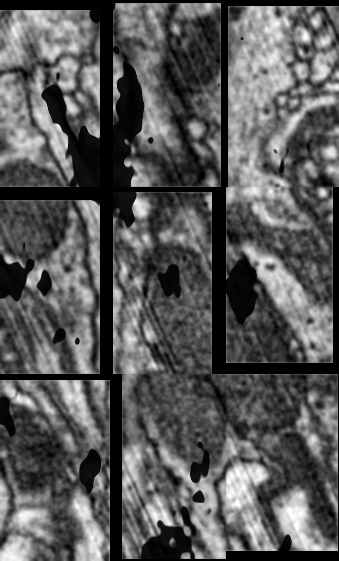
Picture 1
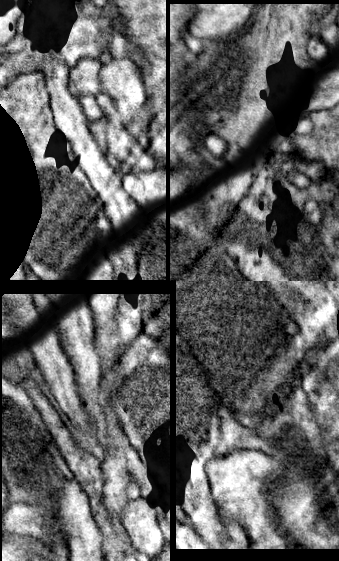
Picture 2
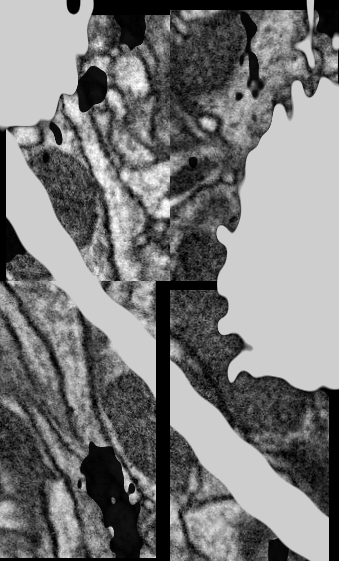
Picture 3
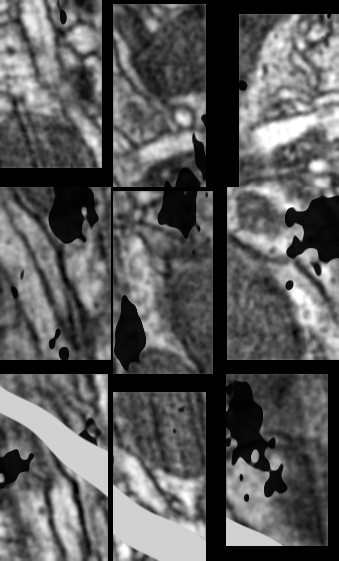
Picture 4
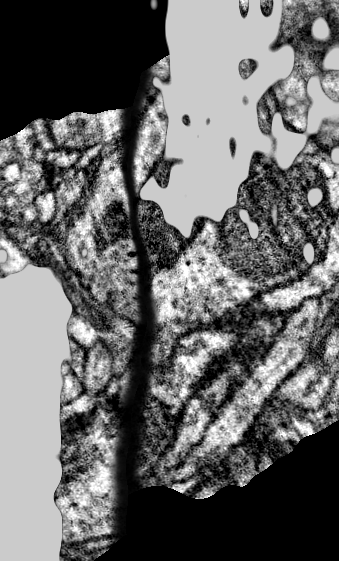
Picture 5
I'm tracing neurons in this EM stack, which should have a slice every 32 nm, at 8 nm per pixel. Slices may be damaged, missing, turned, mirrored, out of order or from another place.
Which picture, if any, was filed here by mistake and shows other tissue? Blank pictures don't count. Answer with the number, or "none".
none

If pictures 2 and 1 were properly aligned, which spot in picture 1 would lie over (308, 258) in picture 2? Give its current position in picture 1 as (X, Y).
(324, 266)

